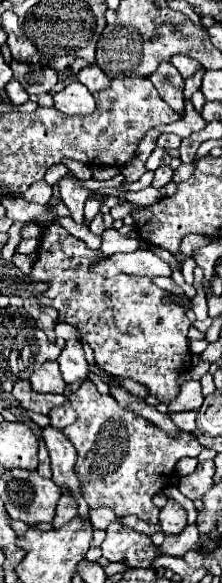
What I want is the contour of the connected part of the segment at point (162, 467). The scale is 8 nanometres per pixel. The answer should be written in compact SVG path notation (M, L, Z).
M87 379L77 391L69 395L73 409L77 411L75 423L63 429L63 435L73 443L77 449L77 475L83 485L83 499L87 501L89 509L97 507L111 507L115 515L137 515L147 523L159 523L159 507L155 507L153 497L161 493L169 485L169 475L175 470L175 463L181 457L197 457L203 451L203 445L191 437L189 433L181 433L179 437L169 437L165 431L135 415L131 411L121 409L121 405L111 395L101 395L97 387Z

